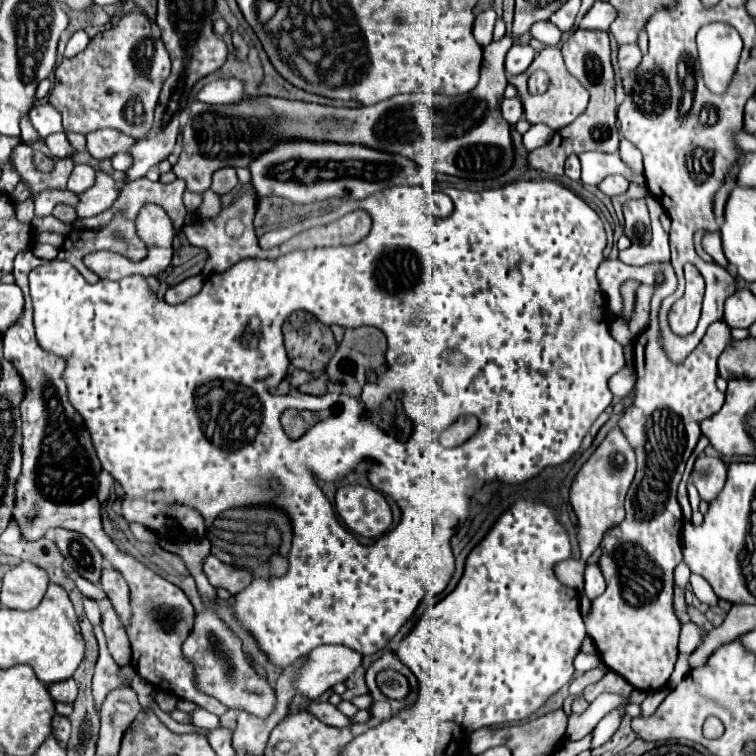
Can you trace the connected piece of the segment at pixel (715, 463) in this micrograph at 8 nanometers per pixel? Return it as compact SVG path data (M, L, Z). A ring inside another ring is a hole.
M699 456L695 460L693 472L691 472L691 482L699 490L699 496L707 502L715 500L715 496L721 492L727 476L727 466L723 464L721 458L711 458L711 456Z

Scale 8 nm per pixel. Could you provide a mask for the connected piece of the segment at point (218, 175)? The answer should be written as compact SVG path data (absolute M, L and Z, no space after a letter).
M223 168L223 170L217 170L213 174L213 184L211 184L211 190L215 194L227 194L227 192L233 192L237 188L239 180L237 180L237 174L233 168Z

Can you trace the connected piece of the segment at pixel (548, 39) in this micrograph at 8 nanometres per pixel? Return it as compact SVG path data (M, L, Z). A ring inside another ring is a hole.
M547 20L547 22L535 22L529 32L531 32L533 38L541 40L541 42L547 44L547 46L557 46L559 40L561 40L559 28L555 28L549 20Z

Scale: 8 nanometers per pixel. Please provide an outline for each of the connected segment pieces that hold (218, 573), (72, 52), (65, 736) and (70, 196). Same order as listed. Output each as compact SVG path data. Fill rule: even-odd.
M211 554L203 562L203 572L209 578L212 586L224 588L232 596L237 594L237 588L247 588L251 584L251 574L247 570L231 568Z
M79 30L79 32L75 32L75 34L69 38L63 56L65 56L65 58L73 58L73 56L77 56L79 52L83 52L83 50L87 48L87 44L89 44L89 36L87 36L83 30Z
M55 714L55 716L53 716L53 736L59 740L61 746L67 744L67 740L69 740L69 732L71 732L71 724L69 724L69 720L67 720L65 716Z
M47 190L43 194L37 194L35 214L37 216L49 216L53 212L53 208L61 202L77 202L77 196L69 190Z

